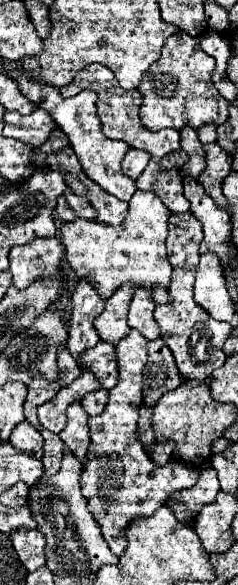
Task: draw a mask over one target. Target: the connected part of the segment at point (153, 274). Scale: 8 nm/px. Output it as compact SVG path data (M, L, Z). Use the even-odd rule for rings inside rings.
M135 191L135 197L129 201L127 219L117 227L79 217L71 223L63 223L63 247L67 263L77 277L93 277L95 289L103 299L111 297L111 293L125 281L135 283L135 295L129 309L129 327L141 331L147 341L159 337L159 325L153 319L155 305L149 301L149 289L153 289L155 283L169 287L171 279L171 265L165 251L169 215L171 211L155 193Z

